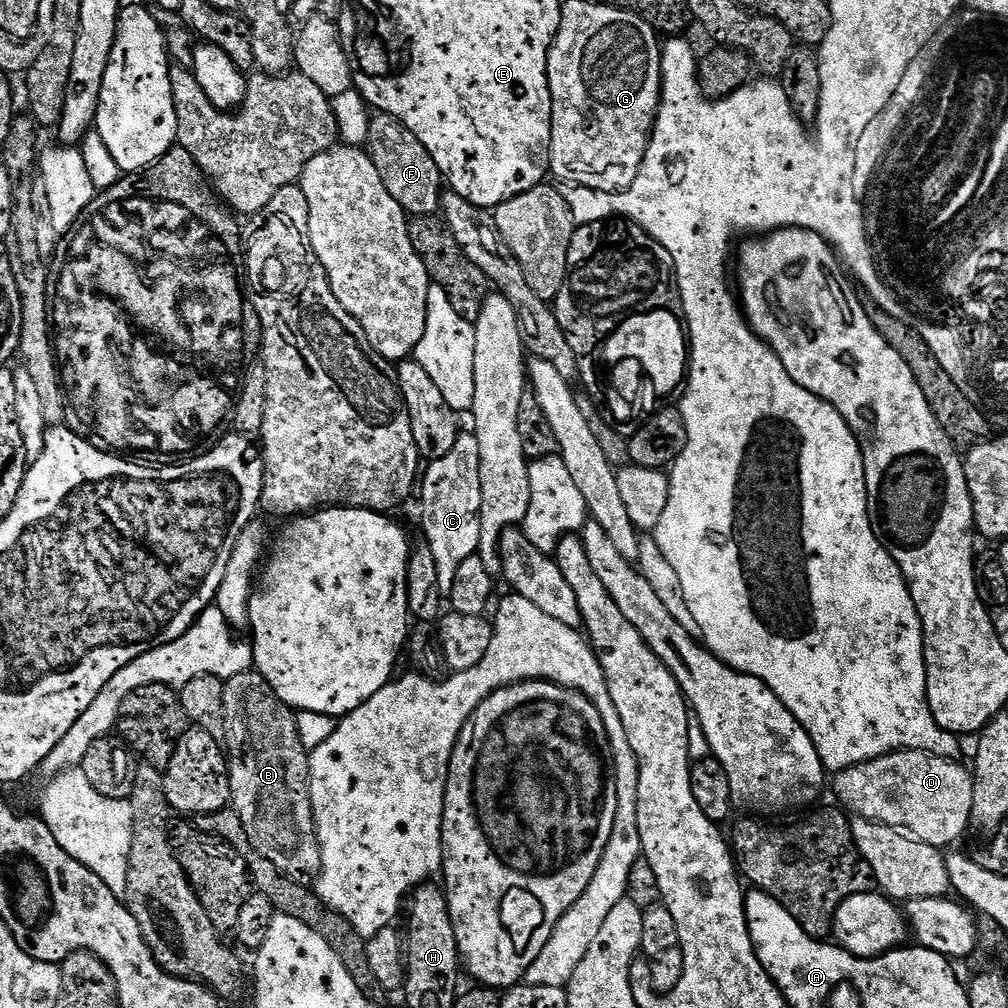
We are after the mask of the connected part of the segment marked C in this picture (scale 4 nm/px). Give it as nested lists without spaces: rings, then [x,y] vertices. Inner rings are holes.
[[[461,431],[445,457],[431,461],[423,469],[418,484],[420,508],[424,511],[424,536],[428,548],[434,554],[438,570],[438,586],[448,594],[457,576],[458,566],[466,558],[480,551],[480,511],[482,510],[482,474],[478,438],[475,431]]]

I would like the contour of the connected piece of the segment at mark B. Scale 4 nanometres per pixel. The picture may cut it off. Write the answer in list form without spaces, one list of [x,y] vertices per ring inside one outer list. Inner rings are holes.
[[[253,670],[234,674],[224,681],[224,717],[228,727],[224,740],[232,791],[231,807],[238,818],[242,818],[242,826],[246,826],[250,842],[254,850],[262,854],[262,858],[270,858],[270,862],[278,866],[283,876],[288,876],[299,884],[311,885],[321,873],[322,858],[308,789],[310,754],[302,746],[302,738],[298,738],[296,712],[289,704],[282,702],[278,694],[274,694],[270,682],[266,682],[260,672]]]

